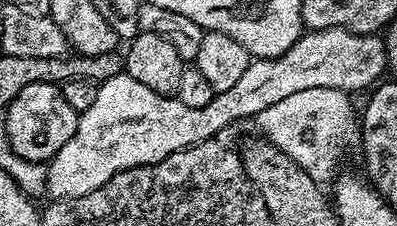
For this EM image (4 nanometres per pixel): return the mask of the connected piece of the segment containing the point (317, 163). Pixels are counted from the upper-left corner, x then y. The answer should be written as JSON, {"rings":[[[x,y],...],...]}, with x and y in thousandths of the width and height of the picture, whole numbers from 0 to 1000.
{"rings":[[[773,389],[763,407],[743,407],[733,425],[703,442],[703,460],[683,460],[683,478],[662,478],[662,496],[652,496],[642,527],[642,553],[657,571],[655,606],[680,628],[705,673],[723,690],[733,690],[733,708],[743,708],[743,726],[753,726],[753,743],[763,743],[763,761],[773,761],[773,779],[783,779],[783,796],[793,796],[804,814],[836,810],[851,783],[849,712],[859,699],[859,677],[869,664],[879,611],[897,615],[904,593],[904,522],[894,500],[889,509],[889,451],[877,412],[844,389]]]}

